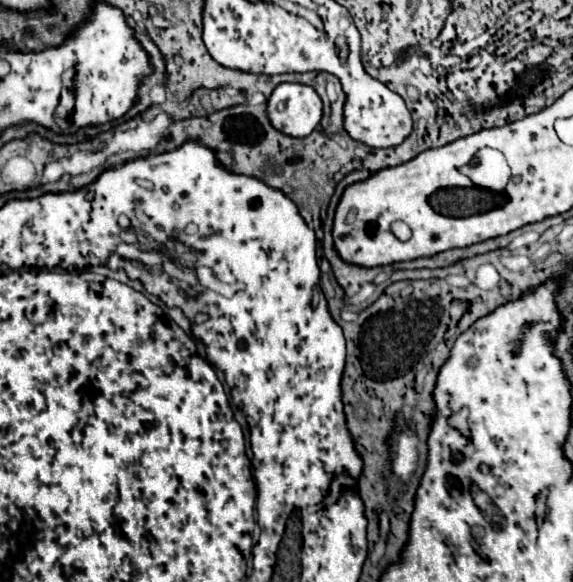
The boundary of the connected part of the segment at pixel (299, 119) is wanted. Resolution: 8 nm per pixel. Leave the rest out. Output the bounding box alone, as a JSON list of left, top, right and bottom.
[268,83,322,137]

